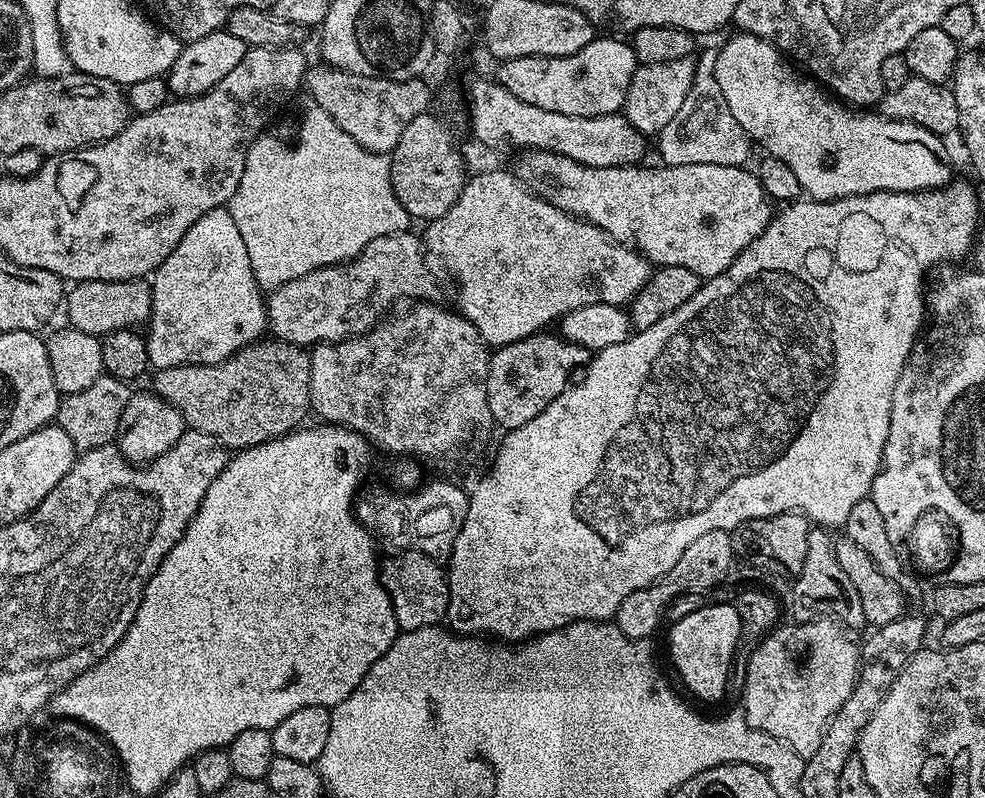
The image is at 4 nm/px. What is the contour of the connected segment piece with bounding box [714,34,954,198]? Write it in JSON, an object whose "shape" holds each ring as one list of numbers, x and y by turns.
{"shape":[[735,34,728,40,728,44,720,44,717,54,717,65,714,66,714,78,717,79,718,87,722,90,722,95,726,98,726,103,730,108,742,130,753,141,760,140,760,144,767,152,767,155,777,156,790,170,794,170,794,175,800,179,801,189,806,190,807,195,812,198,835,198,837,196,868,196,873,190,931,190,942,188,945,183,953,179,954,173,948,164,944,164,944,144,943,139,937,138,934,133,927,132,922,126,917,124,905,124,903,122,889,122,879,114,873,116,856,116,857,109,852,106,842,106,841,101,836,98,824,100,823,91,816,92,815,83,808,84,809,77,792,76,793,65,789,63,783,52,777,50,773,44,763,43,757,36,747,34]]}

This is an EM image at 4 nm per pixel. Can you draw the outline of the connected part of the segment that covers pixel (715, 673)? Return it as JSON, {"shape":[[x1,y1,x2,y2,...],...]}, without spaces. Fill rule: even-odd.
{"shape":[[735,603,704,604,688,612,668,632,668,656,680,675,680,680,700,700,720,700,728,688,728,675,733,675,735,647,739,638,739,614]]}

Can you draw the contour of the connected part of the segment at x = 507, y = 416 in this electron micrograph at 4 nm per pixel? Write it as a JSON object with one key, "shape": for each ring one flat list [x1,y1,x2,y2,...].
{"shape":[[559,334,548,335,527,336,518,342,504,344,491,353,486,378,486,398,492,419,497,425,501,424,501,429,511,430,518,426,526,426,526,422,530,422,530,418,538,418,538,414,542,414,542,410,546,410,546,406,550,406,550,402,554,402,554,398,558,398,558,394,562,394,564,389,569,387,570,381,573,379,573,377,571,378,572,371,576,367,579,369,581,366,587,365,590,359,589,349,565,340]]}

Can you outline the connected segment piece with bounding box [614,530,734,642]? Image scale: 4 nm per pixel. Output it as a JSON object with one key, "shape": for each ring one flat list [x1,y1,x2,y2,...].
{"shape":[[710,530,710,534,702,534,702,538,696,539,695,542,690,542,690,546,686,546,682,558,678,558,678,562,674,562,674,566,661,580,657,580,656,583,651,584,649,588,633,588,632,593,625,596,624,600,616,606,614,613,614,623,616,627,622,630,624,636,629,636,632,640,647,641,649,639,647,636,659,626,660,619,664,616,664,607,666,607,675,596,688,596,691,592,710,591,715,584,720,584,727,578,728,571,732,568,732,560,734,561,734,553,732,551,731,532]]}

